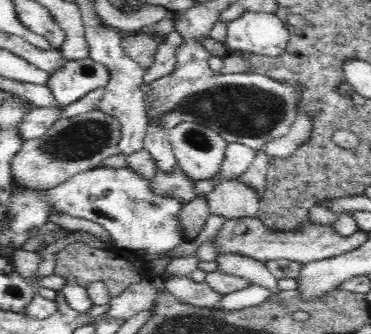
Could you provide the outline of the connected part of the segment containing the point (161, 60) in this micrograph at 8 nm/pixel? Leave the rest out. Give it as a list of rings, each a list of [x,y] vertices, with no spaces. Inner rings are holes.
[[[170,31],[165,39],[159,43],[154,55],[154,63],[143,77],[143,82],[151,84],[154,80],[170,75],[176,69],[177,47],[181,46],[184,39],[178,31]]]

